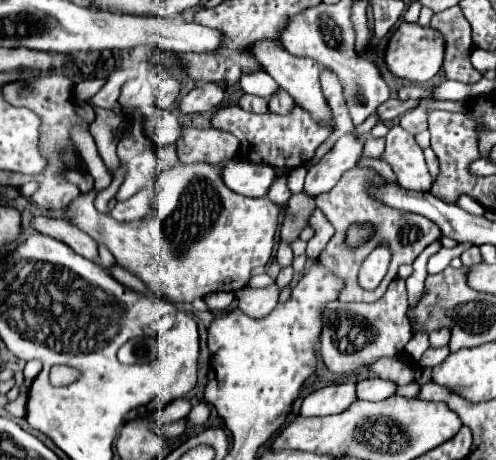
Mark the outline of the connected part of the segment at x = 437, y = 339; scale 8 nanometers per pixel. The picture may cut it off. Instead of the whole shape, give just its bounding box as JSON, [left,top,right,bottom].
[429,328,451,348]

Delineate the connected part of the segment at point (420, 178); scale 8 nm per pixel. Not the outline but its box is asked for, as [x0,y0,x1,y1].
[381,126,431,192]

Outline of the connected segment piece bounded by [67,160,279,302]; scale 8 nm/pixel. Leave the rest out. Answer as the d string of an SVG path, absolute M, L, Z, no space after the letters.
M223 160L219 164L207 164L207 162L195 162L195 164L175 164L173 168L167 168L163 170L159 176L157 176L157 182L155 182L155 194L153 194L153 210L149 216L145 218L139 218L139 220L133 220L133 222L117 222L113 220L111 216L105 216L101 212L95 210L93 206L93 200L95 200L95 190L87 192L87 194L81 194L77 200L73 200L67 208L67 216L69 220L73 220L73 224L81 226L81 230L89 232L89 236L93 236L97 242L103 242L109 252L115 256L117 264L123 266L125 270L129 270L131 274L139 274L139 280L151 290L151 292L157 292L157 294L163 294L165 298L169 298L171 302L193 302L195 298L203 298L211 292L235 292L243 286L247 286L249 278L251 278L251 270L257 268L257 266L265 266L271 258L271 252L273 252L273 240L275 240L275 230L277 230L277 224L279 224L279 206L273 204L269 198L245 198L245 196L239 196L239 194L233 194L225 182L221 182L221 166L225 166L229 160Z

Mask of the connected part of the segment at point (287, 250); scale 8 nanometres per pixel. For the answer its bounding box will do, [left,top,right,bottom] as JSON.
[277,242,293,268]

